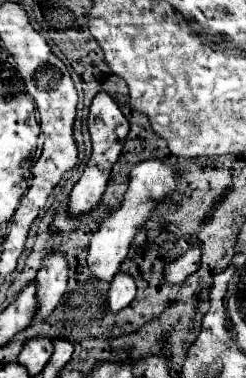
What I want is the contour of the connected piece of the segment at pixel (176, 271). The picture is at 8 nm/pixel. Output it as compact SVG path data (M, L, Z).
M191 247L185 255L181 255L179 259L175 259L173 263L169 263L165 267L165 277L167 277L167 281L179 285L191 273L195 273L199 269L199 263L201 263L201 249L199 247Z

